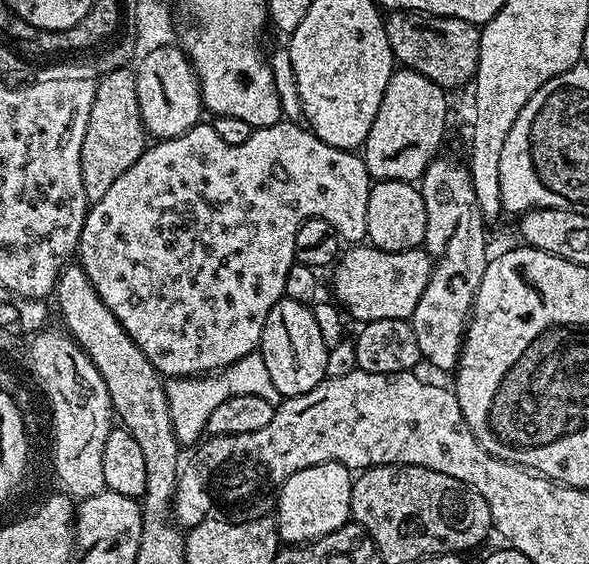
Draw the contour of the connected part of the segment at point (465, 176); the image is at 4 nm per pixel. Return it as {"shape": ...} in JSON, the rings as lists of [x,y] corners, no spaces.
{"shape":[[[433,158],[428,168],[422,173],[420,189],[424,208],[428,212],[428,228],[424,249],[432,259],[432,269],[428,288],[424,288],[424,296],[420,296],[420,304],[416,304],[414,315],[408,319],[416,332],[416,344],[420,344],[423,359],[431,362],[438,370],[453,371],[458,365],[458,357],[462,355],[462,339],[466,336],[466,327],[474,308],[474,297],[478,295],[480,280],[484,280],[488,253],[486,254],[486,230],[488,224],[482,219],[480,208],[476,204],[476,188],[472,188],[470,168],[465,161],[458,158]]]}

